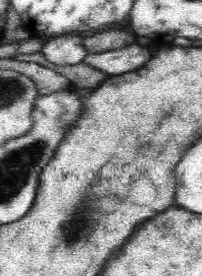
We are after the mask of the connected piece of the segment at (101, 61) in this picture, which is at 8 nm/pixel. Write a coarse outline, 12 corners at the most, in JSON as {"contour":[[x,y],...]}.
{"contour":[[134,43],[118,51],[86,53],[82,63],[106,75],[140,69],[148,49]]}

